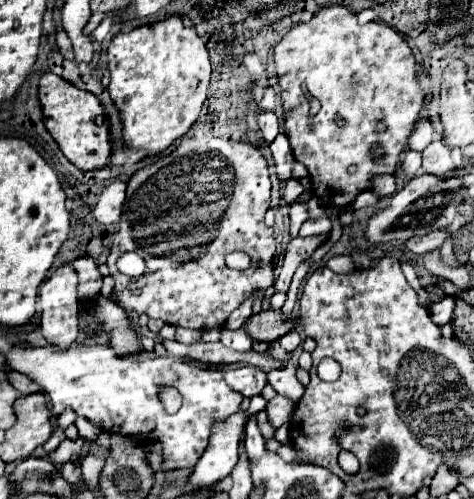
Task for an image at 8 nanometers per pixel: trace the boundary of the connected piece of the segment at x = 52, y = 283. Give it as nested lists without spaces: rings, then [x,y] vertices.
[[[71,264],[61,266],[55,270],[55,274],[45,280],[39,288],[39,302],[41,302],[41,334],[47,340],[47,344],[57,346],[61,350],[69,348],[79,338],[79,302],[77,302],[77,274]]]

